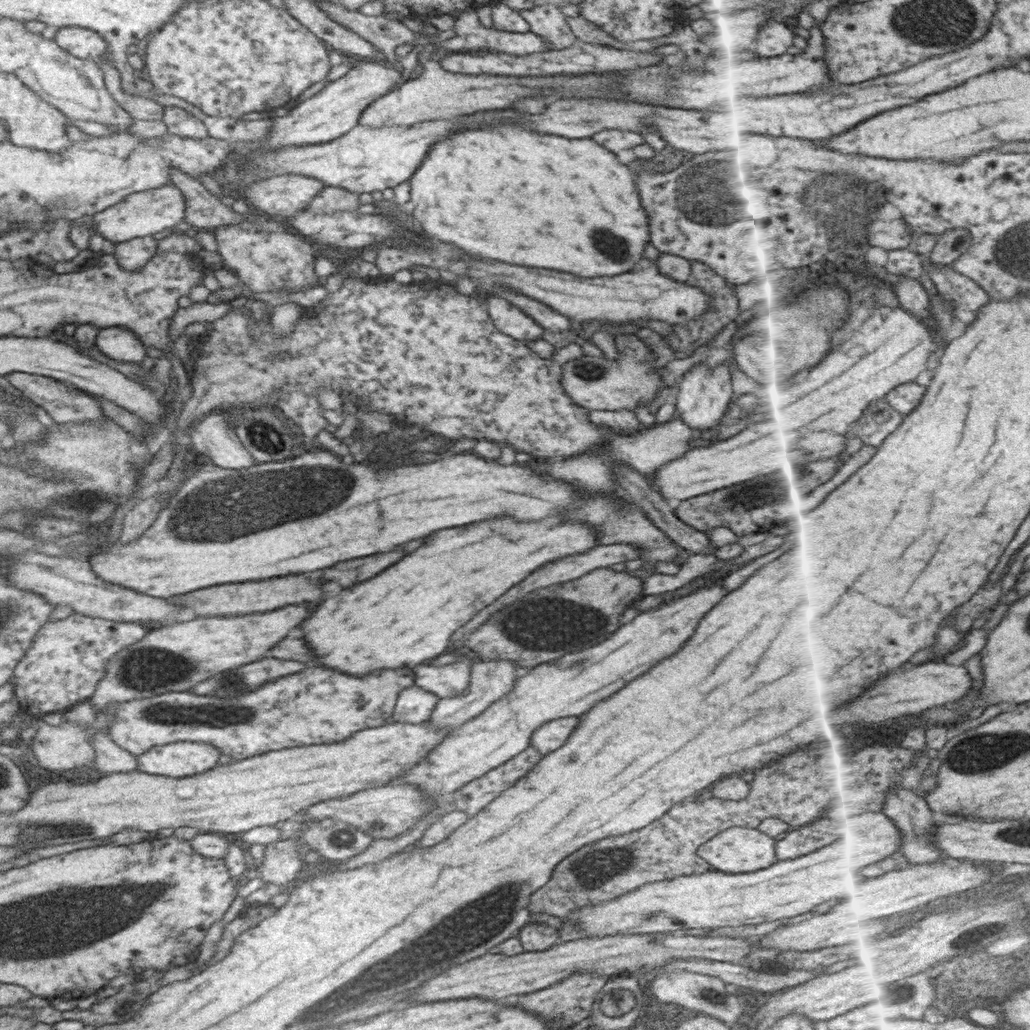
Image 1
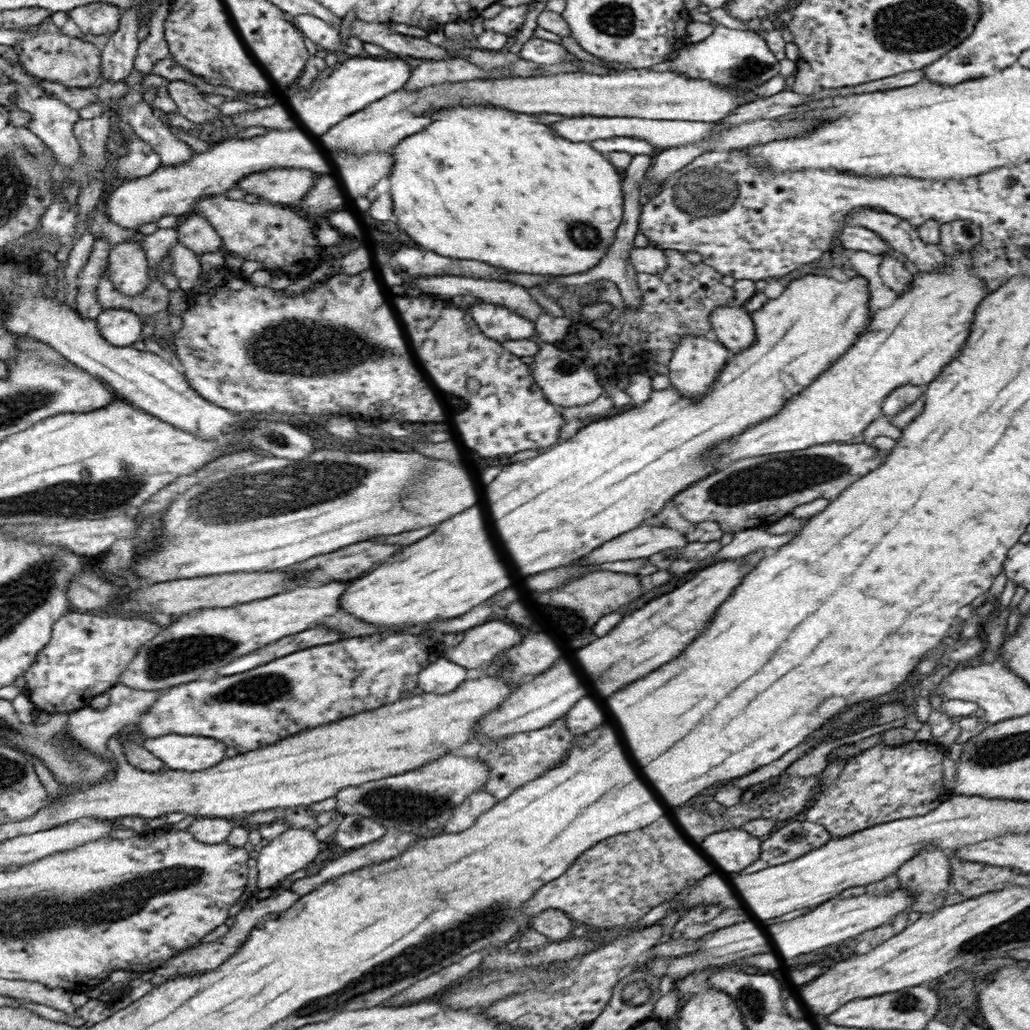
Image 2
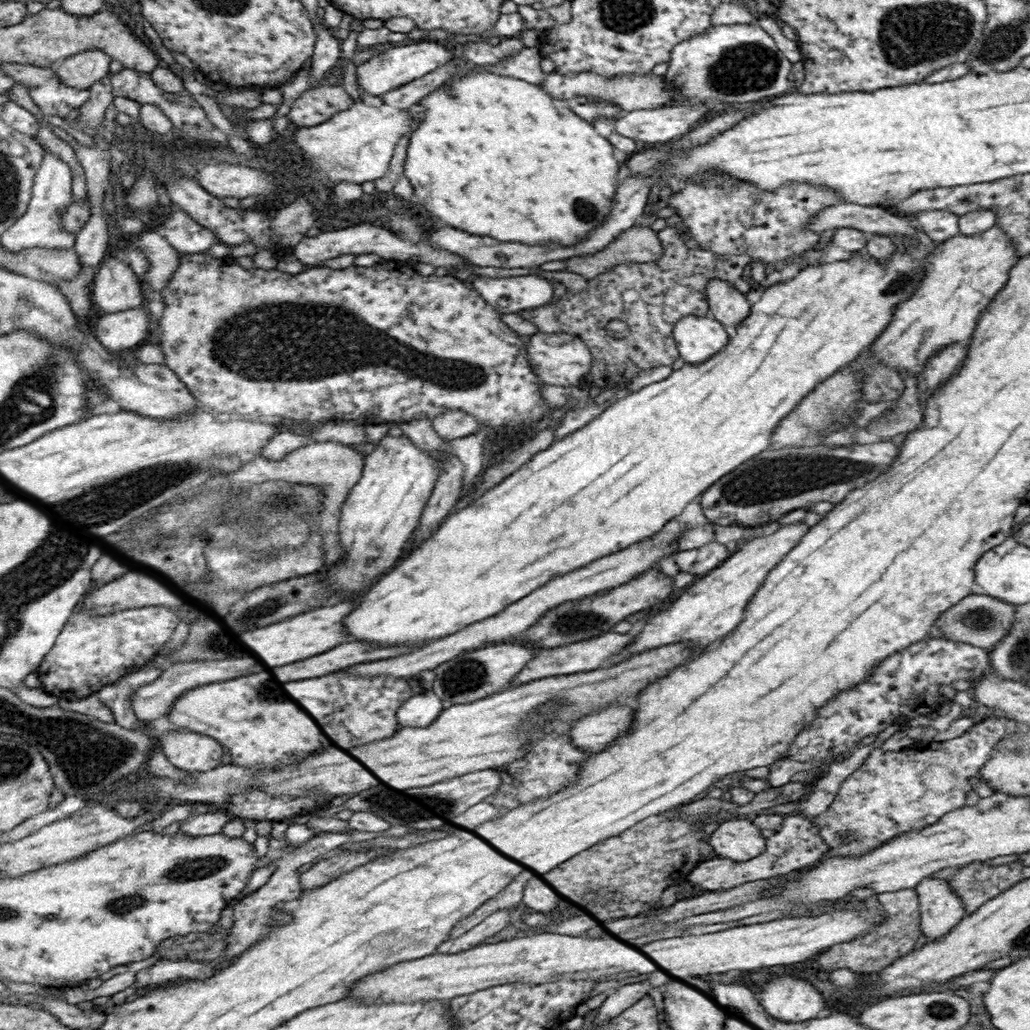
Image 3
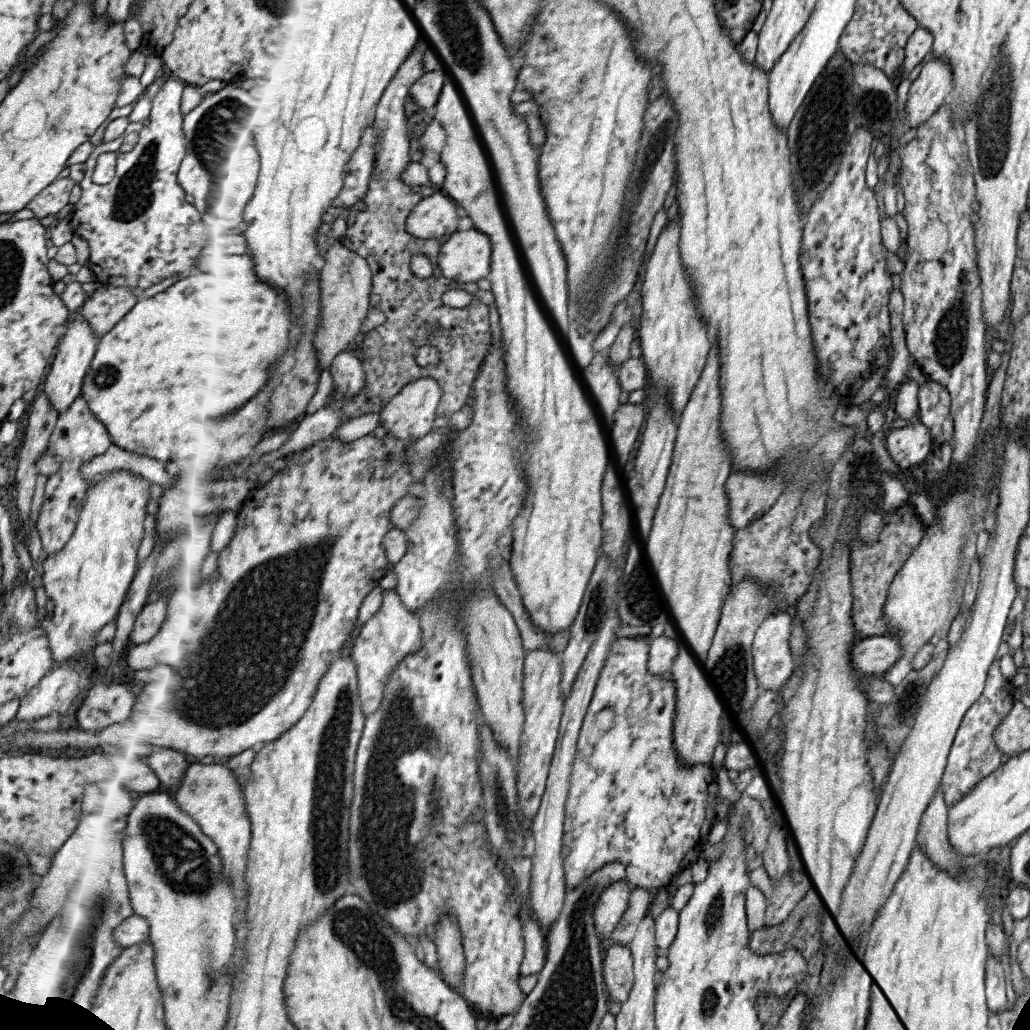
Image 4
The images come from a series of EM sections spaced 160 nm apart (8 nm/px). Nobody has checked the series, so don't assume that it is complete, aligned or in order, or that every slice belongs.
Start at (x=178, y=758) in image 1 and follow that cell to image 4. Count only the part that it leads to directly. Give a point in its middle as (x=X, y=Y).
(x=612, y=903)

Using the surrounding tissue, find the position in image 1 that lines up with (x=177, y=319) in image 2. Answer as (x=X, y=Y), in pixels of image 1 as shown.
(x=181, y=324)

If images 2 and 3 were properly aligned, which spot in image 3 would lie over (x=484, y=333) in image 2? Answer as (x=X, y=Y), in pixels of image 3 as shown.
(x=497, y=311)

